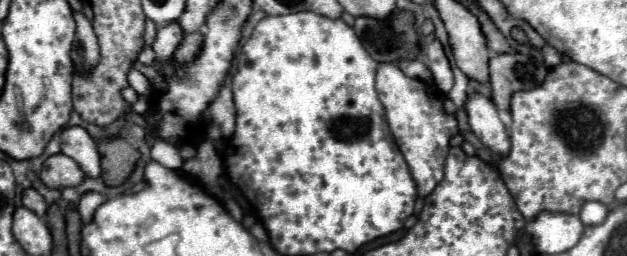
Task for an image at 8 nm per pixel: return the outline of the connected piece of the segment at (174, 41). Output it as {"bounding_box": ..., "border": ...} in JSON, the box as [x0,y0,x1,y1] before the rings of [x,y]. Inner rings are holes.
{"bounding_box":[152,22,184,60],"border":[[[176,22],[160,26],[156,32],[156,38],[154,38],[154,44],[152,44],[158,60],[170,60],[172,52],[176,50],[176,46],[182,40],[182,36],[184,36],[184,32]]]}

